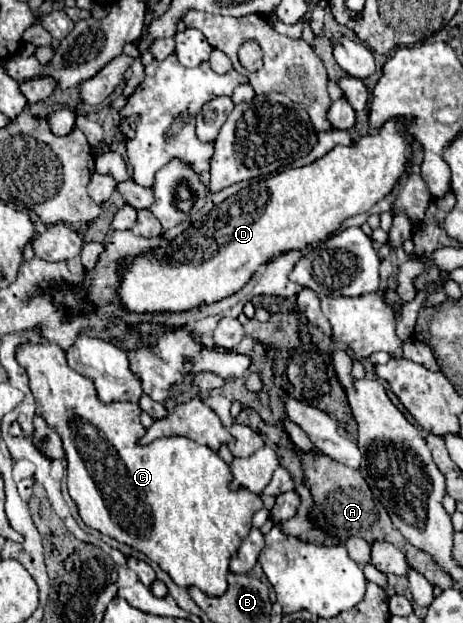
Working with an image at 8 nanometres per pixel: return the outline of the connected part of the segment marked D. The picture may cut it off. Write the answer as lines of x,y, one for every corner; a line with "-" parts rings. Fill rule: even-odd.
390,121
376,135
366,135
358,139
352,147
334,147
322,159
300,167
286,169
266,181
252,183
240,193
228,197
220,205
214,205
208,215
190,223
186,231
174,237
168,245
150,249
136,255
126,269
120,273
118,285
118,303
128,313
184,313
198,309
206,303
222,301
238,293
254,275
254,271
286,251
300,251
302,247
328,239
344,219
358,213
368,213
382,197
386,197
392,187
398,185
404,163
410,159
410,141
408,133
402,131
402,123

